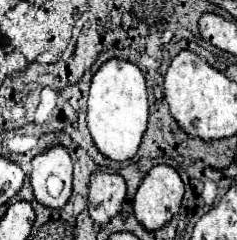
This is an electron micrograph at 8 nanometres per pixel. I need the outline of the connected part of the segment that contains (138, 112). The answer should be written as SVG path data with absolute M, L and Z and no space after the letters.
M110 59L92 77L88 95L88 129L100 153L112 161L126 161L136 155L148 121L146 79L138 65L126 59Z

